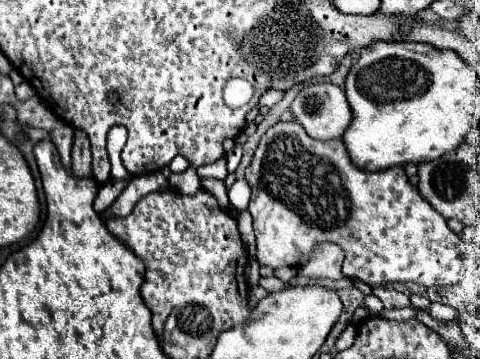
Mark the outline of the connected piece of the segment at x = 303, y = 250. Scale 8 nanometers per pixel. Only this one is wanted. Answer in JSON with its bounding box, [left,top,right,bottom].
[246,123,464,285]

